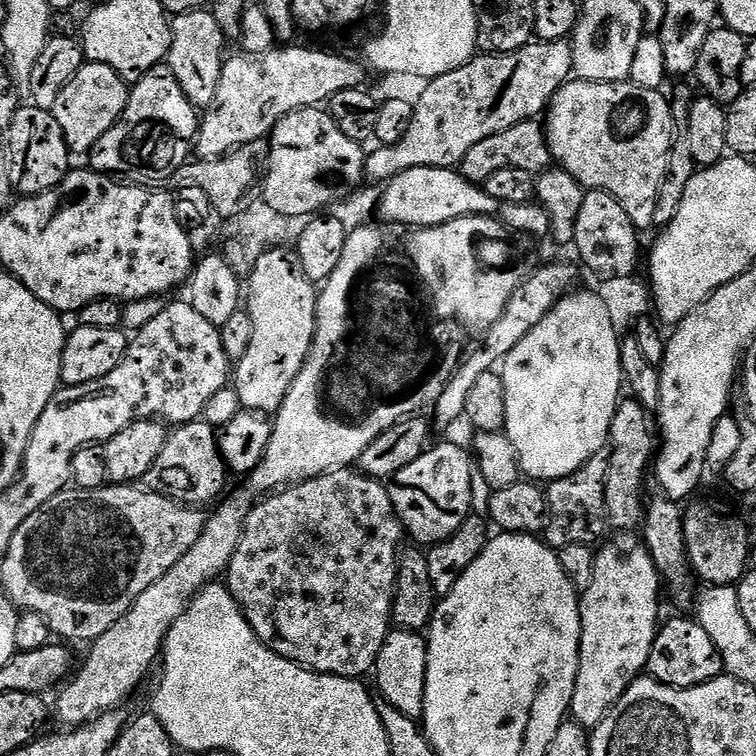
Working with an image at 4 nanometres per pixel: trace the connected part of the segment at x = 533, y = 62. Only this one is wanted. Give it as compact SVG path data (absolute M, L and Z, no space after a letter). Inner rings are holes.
M549 40L533 42L516 52L498 52L495 54L477 54L472 61L458 70L450 70L450 74L431 77L412 110L410 130L406 130L406 138L397 144L376 146L364 158L365 181L373 180L377 186L392 180L406 170L414 170L418 166L438 166L439 168L456 168L466 158L467 152L477 142L490 138L490 134L502 134L502 130L510 130L510 126L518 126L518 122L537 119L552 102L556 92L564 87L573 75L575 53L568 40Z

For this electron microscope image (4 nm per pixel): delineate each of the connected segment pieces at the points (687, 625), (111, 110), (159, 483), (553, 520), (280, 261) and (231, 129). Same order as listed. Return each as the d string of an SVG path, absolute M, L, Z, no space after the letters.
M676 616L673 620L667 620L665 619L659 625L654 638L654 646L650 650L650 658L646 669L647 675L653 680L675 688L693 688L719 678L725 671L722 654L719 652L718 646L714 644L714 639L710 638L710 635L703 629L699 621L696 618L687 620L684 616Z
M85 63L84 67L78 70L78 74L70 78L66 90L58 94L58 102L54 102L51 113L58 126L62 126L62 134L73 153L91 153L98 138L102 138L106 130L114 127L124 113L129 91L125 77L119 76L113 68L105 64Z
M201 418L179 425L169 435L162 454L158 454L154 466L150 466L146 484L151 491L160 492L185 506L205 506L211 500L221 499L220 491L224 488L224 479L229 479L229 476L220 453L217 429L211 428Z
M602 451L594 458L590 458L574 474L566 478L558 478L547 485L546 495L548 497L548 529L542 533L543 539L548 547L554 549L574 546L575 544L595 545L595 540L604 536L604 531L609 531L608 507L606 506L606 486L608 485L608 458L609 453Z
M291 247L267 248L258 258L252 275L246 280L246 310L250 314L250 322L254 322L254 334L250 337L246 355L234 364L234 387L241 409L274 414L282 406L286 392L294 386L294 378L298 378L298 370L302 370L314 342L317 295L317 285L306 278L306 270L302 270L302 262Z
M276 46L266 53L243 53L229 55L222 66L222 78L218 78L218 94L214 102L203 113L202 128L212 135L213 157L224 157L229 152L246 146L256 139L271 137L276 123L286 114L303 108L315 108L331 101L334 94L351 88L364 88L366 68L359 59L339 56L336 52L323 52L320 48L294 48L295 46Z

